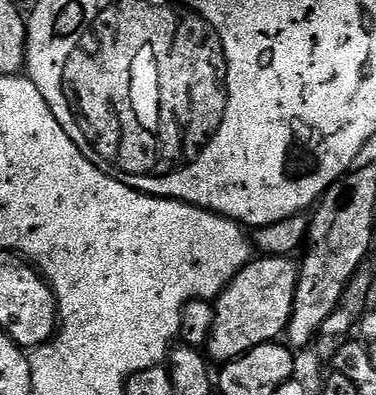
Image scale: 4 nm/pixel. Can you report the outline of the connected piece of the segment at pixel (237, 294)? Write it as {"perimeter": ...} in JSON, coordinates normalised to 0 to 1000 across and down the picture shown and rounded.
{"perimeter":[[[691,648],[633,689],[569,770],[572,820],[553,863],[561,914],[628,911],[681,876],[737,863],[763,838],[790,744],[795,681],[774,651]]]}

